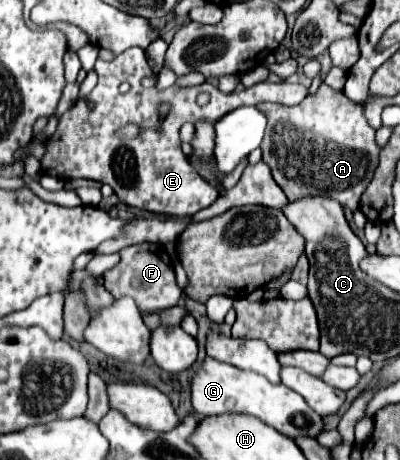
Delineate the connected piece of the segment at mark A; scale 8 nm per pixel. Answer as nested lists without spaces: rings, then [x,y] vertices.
[[[322,83],[316,95],[306,97],[302,103],[288,107],[278,103],[262,103],[258,109],[268,117],[266,137],[260,145],[262,157],[272,171],[274,181],[286,193],[290,201],[298,201],[302,197],[330,197],[348,209],[356,209],[360,195],[364,193],[366,185],[372,181],[374,171],[378,167],[378,153],[380,145],[376,143],[376,131],[368,125],[362,105],[350,101],[340,89],[332,89]]]

